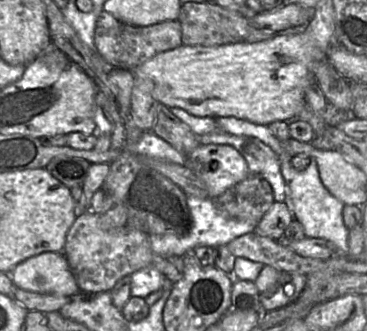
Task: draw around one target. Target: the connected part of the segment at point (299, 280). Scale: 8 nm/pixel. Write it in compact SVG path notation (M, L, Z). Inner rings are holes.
M281 271L277 282L260 294L262 312L280 309L293 303L302 293L306 280L305 274Z

